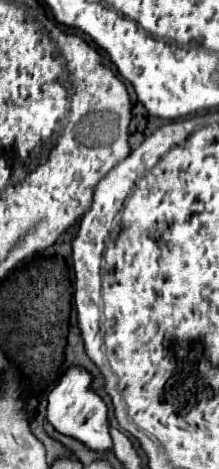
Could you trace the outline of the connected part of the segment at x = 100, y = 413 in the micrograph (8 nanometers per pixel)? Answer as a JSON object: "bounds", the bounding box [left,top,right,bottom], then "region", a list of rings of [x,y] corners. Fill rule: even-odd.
{"bounds":[46,367,112,451],"region":[[[64,367],[58,383],[48,393],[48,415],[46,419],[64,435],[80,439],[94,451],[106,451],[112,447],[108,433],[108,407],[96,391],[92,391],[94,377],[84,367]]]}

